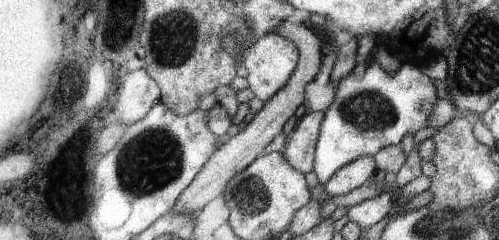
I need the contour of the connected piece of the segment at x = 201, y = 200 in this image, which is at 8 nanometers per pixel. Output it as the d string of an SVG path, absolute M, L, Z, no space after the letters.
M284 20L282 24L278 24L274 28L278 34L294 40L300 48L300 64L296 68L296 72L292 74L290 82L268 102L264 104L262 112L256 114L256 118L246 126L246 130L238 132L238 136L232 136L230 140L224 140L220 150L212 156L212 160L204 166L204 170L200 172L200 176L196 176L196 180L188 186L188 190L180 196L178 204L174 206L174 212L176 214L194 214L194 212L200 212L210 200L214 200L216 196L220 194L226 194L228 190L228 184L238 176L242 174L246 168L250 168L260 156L264 156L264 150L266 146L284 130L284 124L296 116L296 110L306 102L304 100L304 88L316 80L316 74L320 72L320 66L322 66L322 54L320 54L320 40L318 40L318 34L314 34L314 30L310 30L310 26L304 22L304 24L294 24L290 20Z

